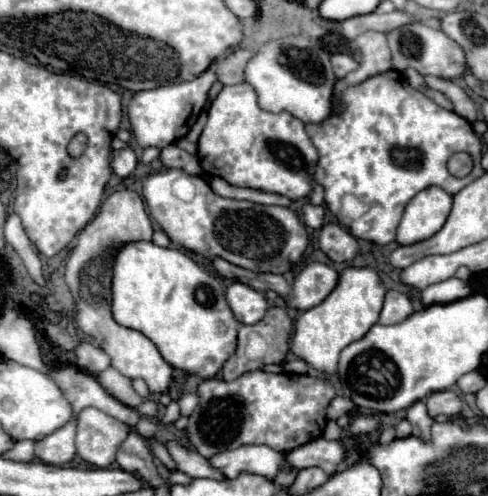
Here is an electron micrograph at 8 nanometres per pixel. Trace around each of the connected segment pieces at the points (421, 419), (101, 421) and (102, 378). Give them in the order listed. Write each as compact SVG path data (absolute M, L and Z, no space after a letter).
M424 400L414 402L414 404L408 408L406 418L408 418L410 424L412 424L412 434L428 440L428 436L430 436L430 426L432 426L434 420L428 416L428 410L426 410Z
M86 408L78 416L76 450L92 466L108 468L114 464L116 450L128 436L130 428L98 408Z
M106 368L106 370L100 372L96 378L98 378L98 382L100 382L116 400L120 400L122 404L136 408L136 406L142 402L142 398L140 398L140 396L136 394L136 390L132 388L132 380L126 378L126 376L122 376L122 374L116 372L114 368Z

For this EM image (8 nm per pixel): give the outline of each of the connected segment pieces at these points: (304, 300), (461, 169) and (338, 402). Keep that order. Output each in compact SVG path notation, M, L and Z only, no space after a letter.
M308 264L292 284L292 292L286 302L298 310L310 310L322 304L328 294L338 286L338 272L326 264Z
M466 152L452 154L450 160L448 160L448 170L454 176L466 176L472 170L472 158L470 158L470 154L466 154Z
M336 396L332 402L330 402L330 406L328 406L328 410L326 410L326 418L328 420L338 420L342 414L346 414L346 412L350 412L354 408L354 404L350 402L350 400L346 400L346 398L340 398L340 396Z

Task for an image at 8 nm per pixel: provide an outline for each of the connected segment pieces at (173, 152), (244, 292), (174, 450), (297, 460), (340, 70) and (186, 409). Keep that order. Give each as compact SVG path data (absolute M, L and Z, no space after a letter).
M170 144L168 148L164 148L160 152L160 160L166 168L180 168L188 174L194 174L194 176L202 176L202 166L200 166L200 160L192 154L188 154L186 150L182 150L178 144Z
M234 282L228 286L226 300L228 300L232 314L242 324L254 324L262 320L262 316L268 310L268 302L264 294L250 286L242 286L242 282Z
M168 442L166 444L170 456L176 460L178 468L182 472L186 472L192 478L214 478L214 480L226 480L226 476L220 470L214 470L214 466L210 466L210 462L206 458L202 458L196 450L188 450L182 448L176 442Z
M314 438L314 440L290 450L286 454L286 460L298 470L318 466L326 474L332 474L336 470L336 466L344 460L344 456L346 456L346 450L340 442Z
M332 54L332 66L334 66L334 74L342 78L348 72L352 72L358 66L358 62L348 54Z
M184 394L184 396L178 400L180 414L182 414L182 416L190 416L192 410L196 408L196 404L198 404L198 396L196 396L196 394Z

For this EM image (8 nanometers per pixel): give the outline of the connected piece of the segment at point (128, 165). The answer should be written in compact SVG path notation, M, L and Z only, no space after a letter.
M130 148L116 150L114 156L112 156L112 170L120 178L128 178L134 172L136 164L138 164L138 158L136 158L136 154Z

